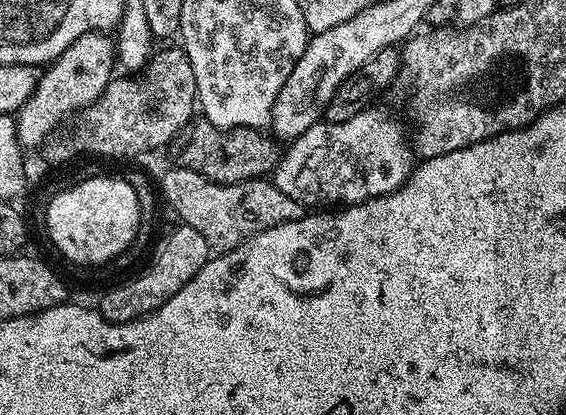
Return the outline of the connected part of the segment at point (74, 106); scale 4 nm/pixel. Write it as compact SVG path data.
M104 31L83 33L79 41L75 41L38 74L37 84L28 101L16 112L17 139L24 147L36 148L44 142L46 136L61 126L74 113L91 105L107 89L107 85L115 77L115 43Z

